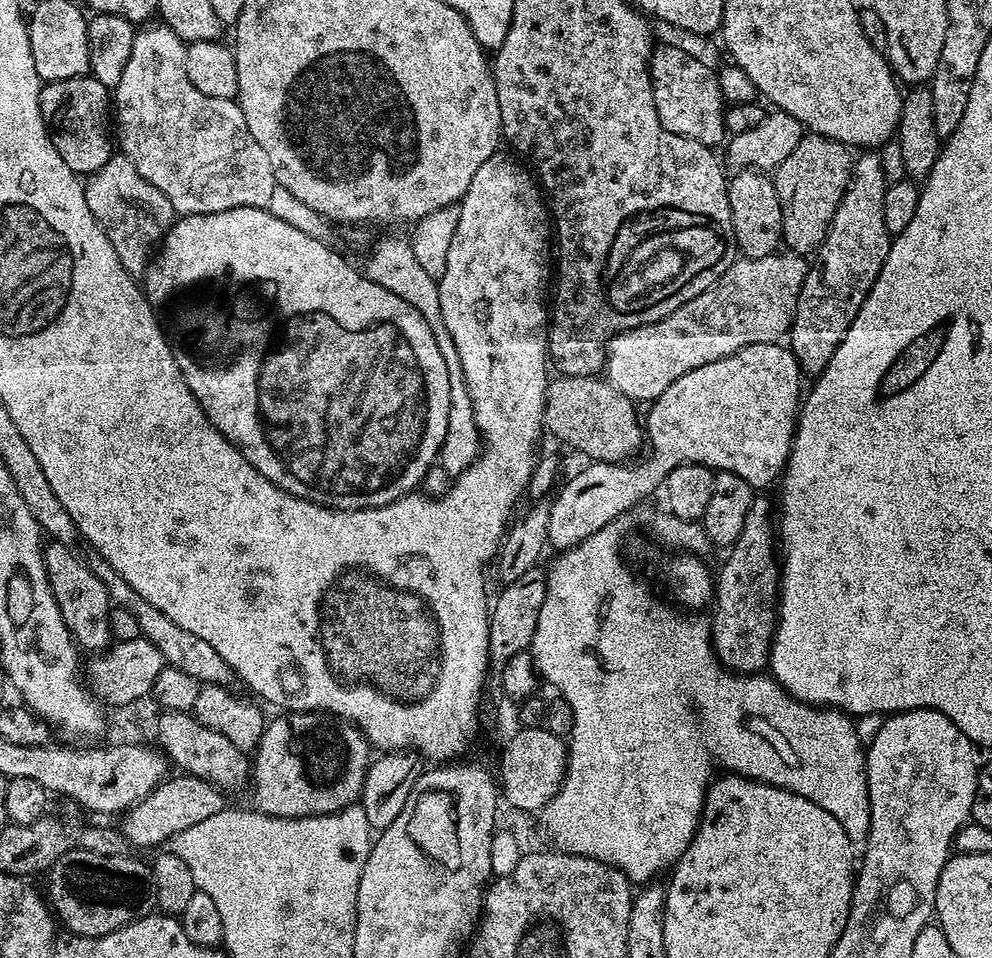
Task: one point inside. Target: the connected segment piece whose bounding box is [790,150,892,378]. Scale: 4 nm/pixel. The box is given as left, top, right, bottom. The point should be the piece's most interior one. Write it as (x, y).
(851, 256)

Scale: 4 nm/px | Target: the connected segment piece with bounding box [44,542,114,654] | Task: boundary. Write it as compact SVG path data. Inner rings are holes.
M52 542L45 547L44 565L48 571L48 581L54 598L62 610L62 618L70 630L72 639L81 649L89 648L89 653L96 654L107 649L113 643L110 630L110 616L114 607L108 597L106 586L88 569L83 559L76 557L73 549Z

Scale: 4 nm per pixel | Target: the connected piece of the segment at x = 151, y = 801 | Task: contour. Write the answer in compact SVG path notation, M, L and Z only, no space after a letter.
M176 774L176 777L171 780L171 778L165 779L158 787L153 790L146 798L142 798L133 806L132 808L128 809L127 812L123 813L122 820L124 820L124 824L122 823L122 831L124 837L128 840L129 845L135 846L136 844L140 848L152 848L155 849L157 846L155 844L160 844L163 842L171 841L171 838L174 834L182 834L182 830L188 829L190 826L194 826L197 822L203 822L206 818L213 817L214 814L218 814L219 812L223 811L226 807L226 796L225 793L221 792L219 788L215 788L213 784L207 784L205 780L200 780L197 776L190 776L187 774Z

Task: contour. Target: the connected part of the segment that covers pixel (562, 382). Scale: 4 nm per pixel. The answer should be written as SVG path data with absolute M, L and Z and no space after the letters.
M560 376L553 379L548 385L548 393L546 394L546 406L544 407L544 427L550 433L553 432L558 439L564 444L569 444L576 452L581 452L584 456L589 456L587 459L592 462L599 462L601 464L615 464L619 465L621 462L628 462L632 455L640 448L640 443L645 443L646 432L642 427L642 420L636 417L637 405L626 394L622 394L619 390L612 387L607 379L597 378L596 376Z

